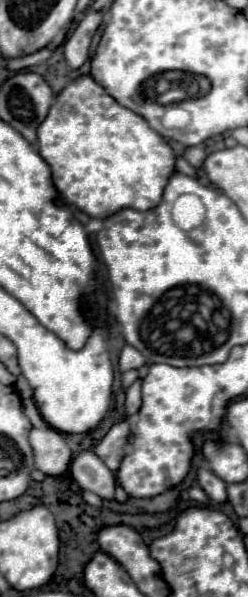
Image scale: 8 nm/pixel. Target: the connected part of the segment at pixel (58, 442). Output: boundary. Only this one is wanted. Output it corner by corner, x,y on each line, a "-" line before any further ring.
32,398
23,399
22,405
24,413
33,426
29,442
35,452
35,468
39,472
43,472
45,476
53,476
53,478
67,474
69,462
73,456
71,456
71,450
69,450
63,434
53,430
43,420

